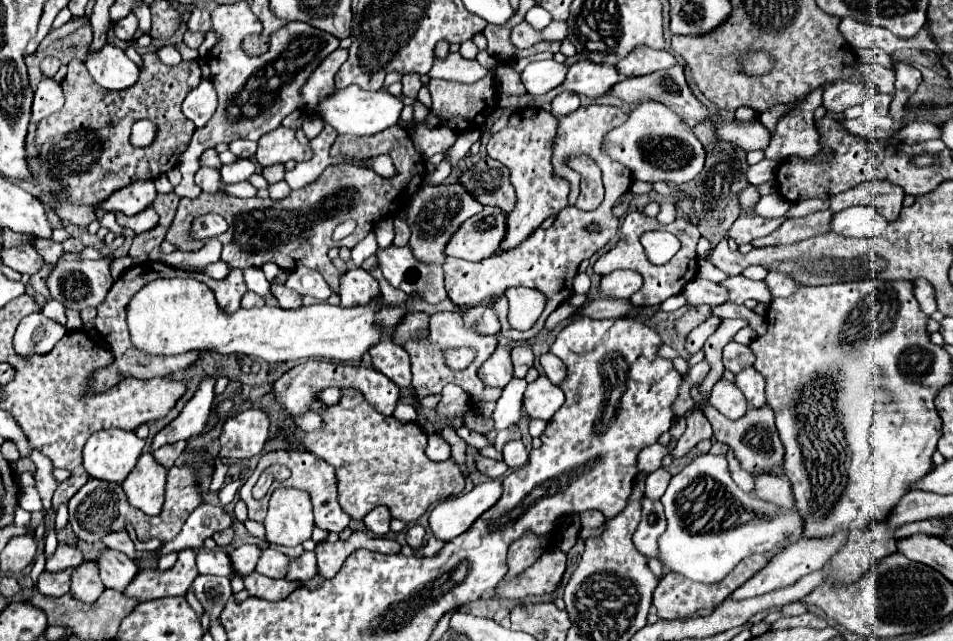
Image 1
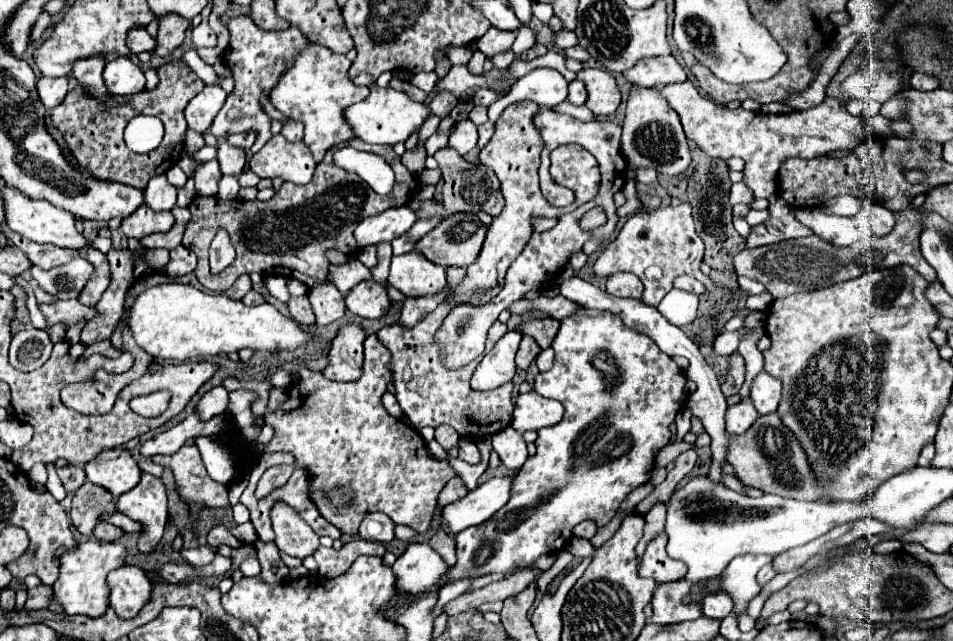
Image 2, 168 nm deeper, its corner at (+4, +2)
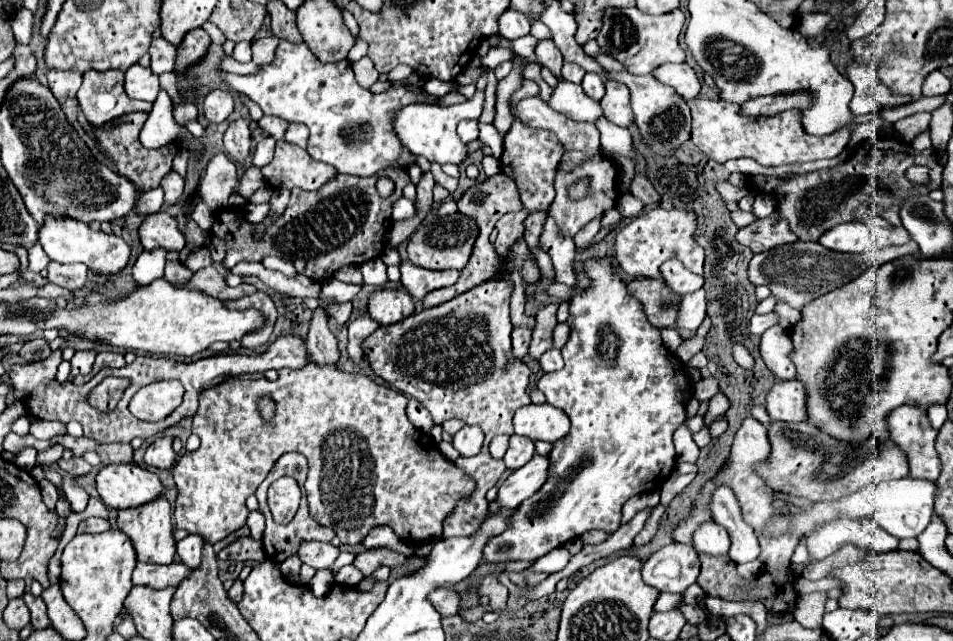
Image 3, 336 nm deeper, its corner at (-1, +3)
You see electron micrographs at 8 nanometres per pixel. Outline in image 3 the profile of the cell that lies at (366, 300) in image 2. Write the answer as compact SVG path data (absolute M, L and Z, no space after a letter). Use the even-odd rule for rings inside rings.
M379 288L371 292L367 310L379 324L395 324L413 312L413 302L403 288Z

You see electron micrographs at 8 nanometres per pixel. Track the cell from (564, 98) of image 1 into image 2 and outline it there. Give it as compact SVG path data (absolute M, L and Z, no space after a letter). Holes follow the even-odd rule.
M572 81L570 83L570 97L568 101L574 103L574 105L584 105L586 103L586 97L588 97L588 91L586 91L586 85L582 81Z

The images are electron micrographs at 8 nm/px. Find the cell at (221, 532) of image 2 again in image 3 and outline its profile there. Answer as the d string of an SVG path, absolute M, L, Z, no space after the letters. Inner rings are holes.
M251 536L237 538L227 548L223 548L217 556L221 560L255 560L255 562L267 560L267 556L263 552L263 544L259 540L253 540Z

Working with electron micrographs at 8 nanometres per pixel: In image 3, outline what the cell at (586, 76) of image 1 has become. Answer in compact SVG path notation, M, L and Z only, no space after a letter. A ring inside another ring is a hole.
M605 80L605 96L601 108L607 120L617 126L629 126L633 122L633 112L629 108L629 88L615 80Z

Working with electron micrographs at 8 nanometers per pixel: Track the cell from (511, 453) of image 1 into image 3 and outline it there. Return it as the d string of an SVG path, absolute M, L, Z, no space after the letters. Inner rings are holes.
M513 434L509 438L509 450L505 452L503 460L507 464L507 468L511 470L517 470L521 466L525 466L535 454L535 446L533 446L533 440L527 440L525 436L519 436L519 434Z

